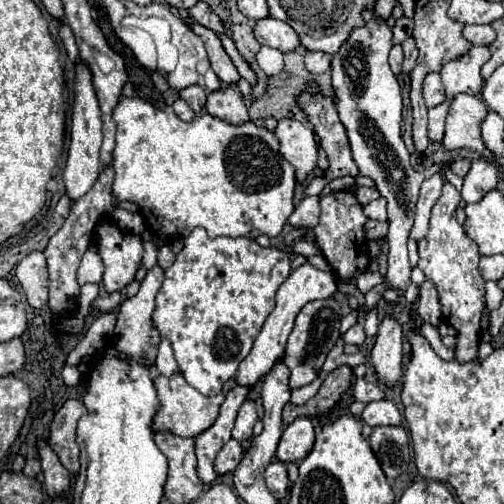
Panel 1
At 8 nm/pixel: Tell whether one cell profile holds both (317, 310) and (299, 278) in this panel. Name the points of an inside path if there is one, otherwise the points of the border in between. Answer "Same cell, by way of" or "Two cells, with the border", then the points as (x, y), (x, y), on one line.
Two cells, with the border (282, 360), (288, 337), (294, 328), (296, 317), (302, 310), (302, 307), (306, 303), (310, 303), (310, 301), (333, 298)

